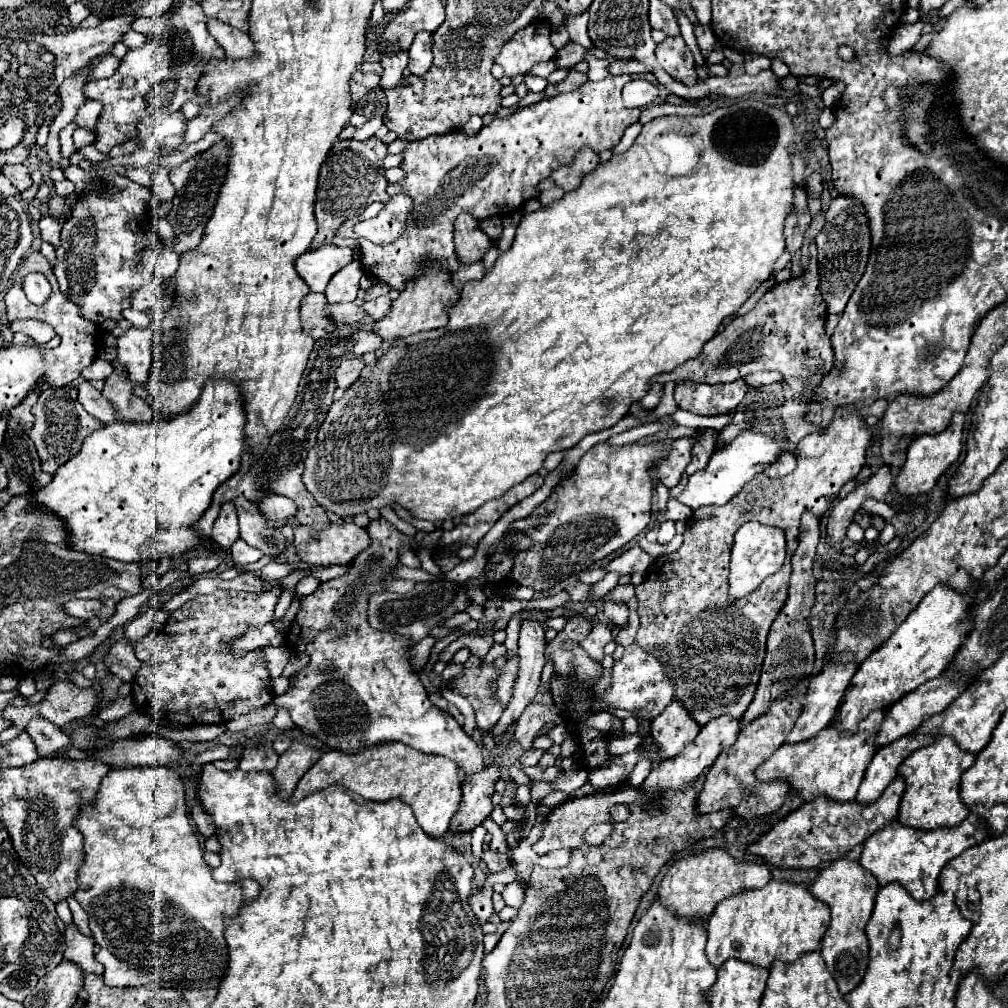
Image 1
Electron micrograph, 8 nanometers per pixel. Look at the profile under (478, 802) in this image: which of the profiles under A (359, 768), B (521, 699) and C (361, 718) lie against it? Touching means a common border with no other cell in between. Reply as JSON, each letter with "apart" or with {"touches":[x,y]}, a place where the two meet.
{"A":{"touches":[458,807]},"B":"apart","C":{"touches":[473,774]}}

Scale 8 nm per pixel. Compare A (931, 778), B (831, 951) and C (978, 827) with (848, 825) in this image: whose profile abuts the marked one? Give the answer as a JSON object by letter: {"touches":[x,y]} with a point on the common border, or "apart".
{"A":{"touches":[901,796]},"B":{"touches":[834,860]},"C":{"touches":[878,830]}}

